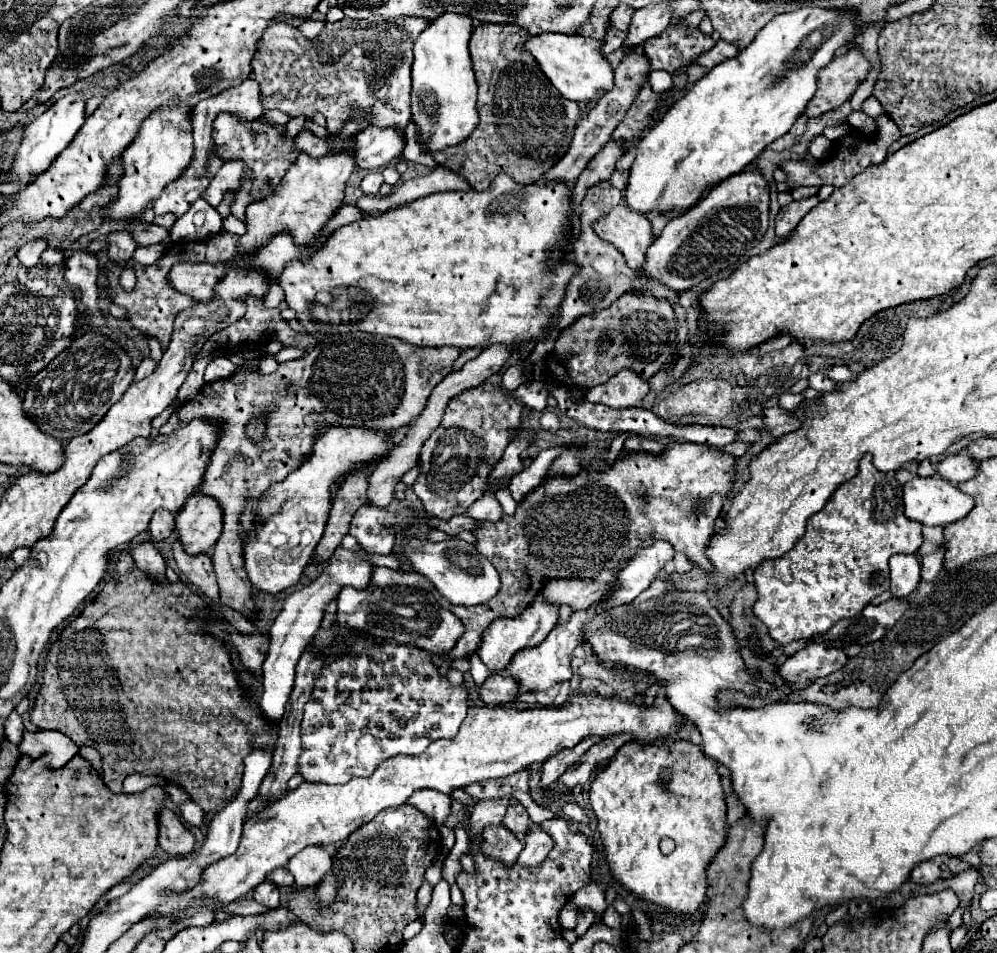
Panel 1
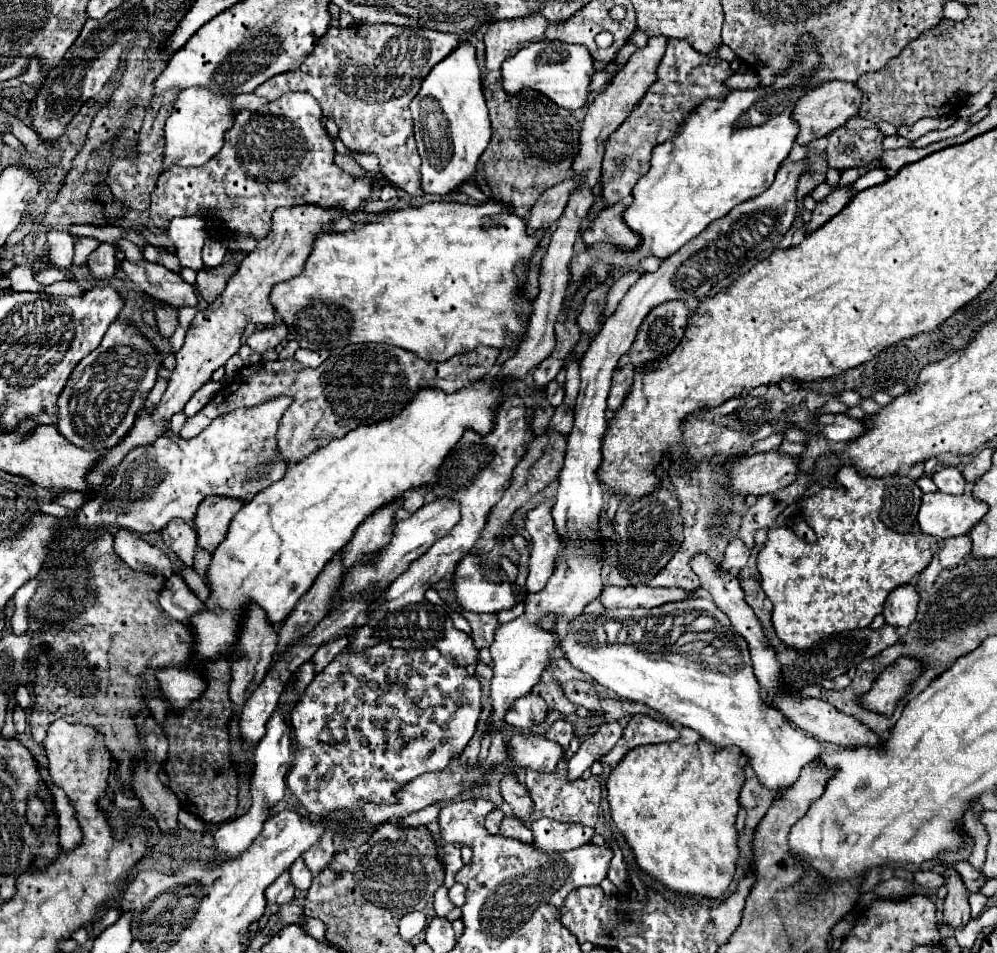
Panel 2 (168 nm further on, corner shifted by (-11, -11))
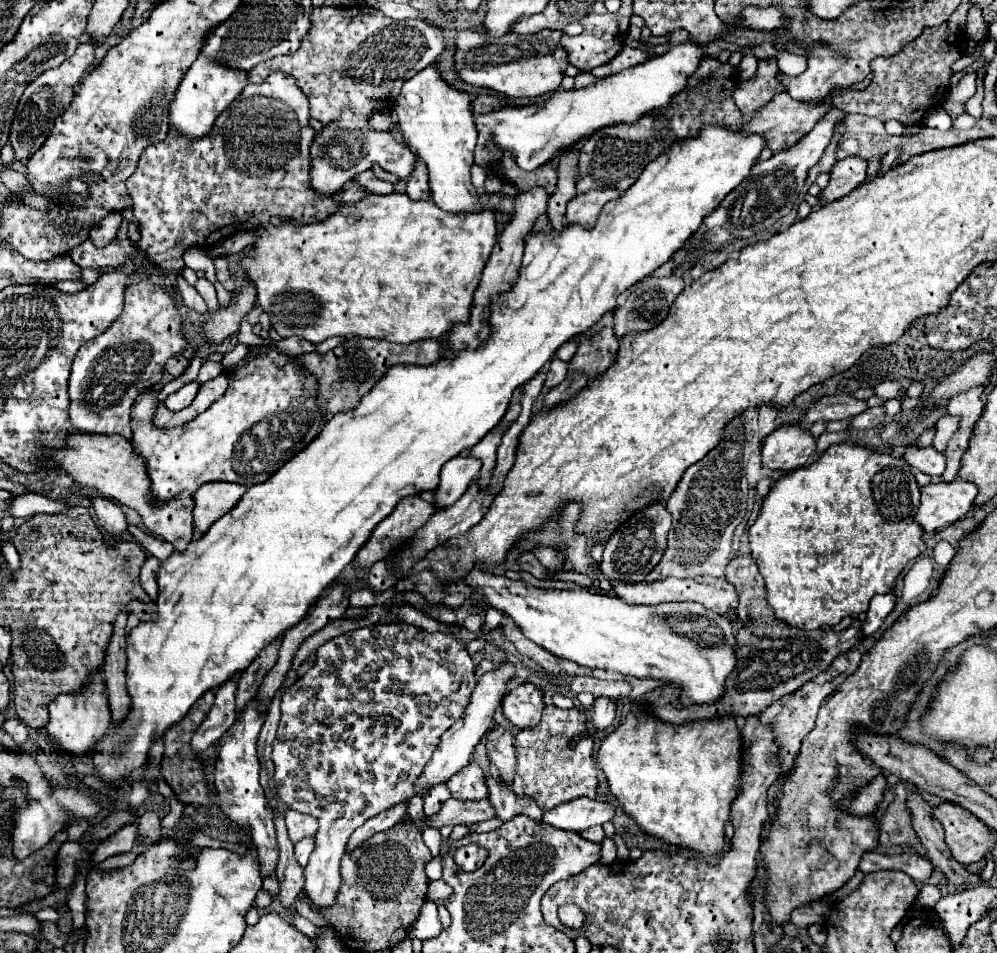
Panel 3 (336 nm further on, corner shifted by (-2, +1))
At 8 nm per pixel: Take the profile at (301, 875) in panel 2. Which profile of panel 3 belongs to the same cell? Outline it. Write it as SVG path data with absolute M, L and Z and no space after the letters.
M311 838L311 840L301 840L301 842L295 844L295 860L299 862L301 868L307 866L313 848L315 848L315 838Z

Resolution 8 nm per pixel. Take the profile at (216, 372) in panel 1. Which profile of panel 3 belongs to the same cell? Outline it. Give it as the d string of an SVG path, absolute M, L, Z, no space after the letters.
M189 382L189 384L185 384L181 390L177 390L173 396L169 396L169 398L165 400L165 406L167 406L169 410L187 408L187 406L193 402L197 390L199 390L199 382Z

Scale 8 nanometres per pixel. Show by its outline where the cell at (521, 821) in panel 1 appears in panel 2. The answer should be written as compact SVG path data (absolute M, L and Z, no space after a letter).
M516 772L504 774L504 778L500 780L500 792L502 798L510 804L514 816L520 818L522 822L528 822L532 814L532 798L528 796L526 786L518 780Z

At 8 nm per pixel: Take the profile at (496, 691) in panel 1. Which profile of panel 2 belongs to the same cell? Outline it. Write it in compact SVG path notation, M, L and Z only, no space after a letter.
M530 692L528 696L522 696L520 700L516 700L516 704L508 710L504 720L506 720L506 724L510 724L518 730L528 730L534 724L544 722L546 716L548 716L548 706L546 706L544 698Z

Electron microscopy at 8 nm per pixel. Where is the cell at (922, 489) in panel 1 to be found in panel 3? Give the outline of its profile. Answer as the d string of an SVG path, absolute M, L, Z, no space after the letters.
M961 478L953 482L931 482L921 488L921 504L915 520L927 530L941 530L961 520L973 506L977 486Z

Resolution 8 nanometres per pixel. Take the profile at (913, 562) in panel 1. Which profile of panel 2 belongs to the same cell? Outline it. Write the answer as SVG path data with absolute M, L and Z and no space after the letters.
M906 584L898 586L888 596L882 614L886 618L886 624L894 628L906 628L916 618L916 608L918 608L918 592L912 584Z

